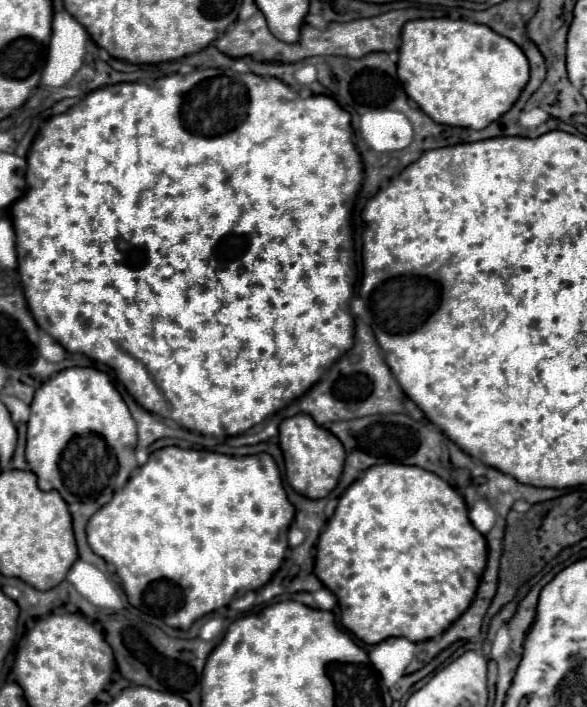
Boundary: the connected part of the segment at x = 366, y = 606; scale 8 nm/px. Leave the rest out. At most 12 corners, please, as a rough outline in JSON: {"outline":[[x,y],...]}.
{"outline":[[368,468],[316,544],[366,644],[442,634],[486,540],[464,498]]}

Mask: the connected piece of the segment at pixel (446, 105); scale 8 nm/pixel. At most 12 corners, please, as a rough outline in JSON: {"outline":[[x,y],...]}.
{"outline":[[468,20],[402,28],[398,78],[434,122],[482,130],[528,82]]}

